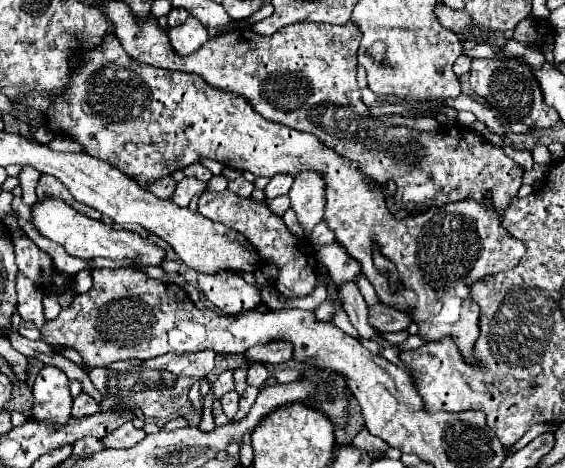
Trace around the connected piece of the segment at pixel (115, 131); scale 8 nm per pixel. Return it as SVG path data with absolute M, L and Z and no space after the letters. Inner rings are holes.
M106 34L102 44L90 50L80 50L70 56L70 82L62 94L46 108L44 112L48 132L56 136L68 136L74 142L82 144L82 150L94 158L110 162L114 168L122 170L126 176L134 178L140 186L150 186L160 178L172 176L178 170L184 170L188 164L198 162L200 158L218 160L224 166L236 170L248 170L256 176L272 178L276 174L296 176L302 170L318 170L326 178L326 214L324 220L336 234L336 242L346 248L346 252L362 264L362 274L372 282L382 304L390 304L400 310L412 310L414 322L420 326L420 334L430 340L440 340L444 336L454 336L462 356L472 360L472 346L478 338L478 306L468 300L470 286L488 276L514 268L526 246L522 240L510 236L502 228L498 212L494 210L490 196L484 196L484 202L474 198L464 198L462 202L448 202L442 206L432 206L430 210L396 218L380 192L368 190L368 176L358 172L354 162L340 158L314 138L314 134L298 132L294 128L270 122L262 118L250 102L232 92L222 92L208 86L202 78L188 72L172 72L154 66L146 66L120 46L114 34ZM372 240L378 242L382 254L390 258L400 276L398 292L388 288L388 278L372 266Z

